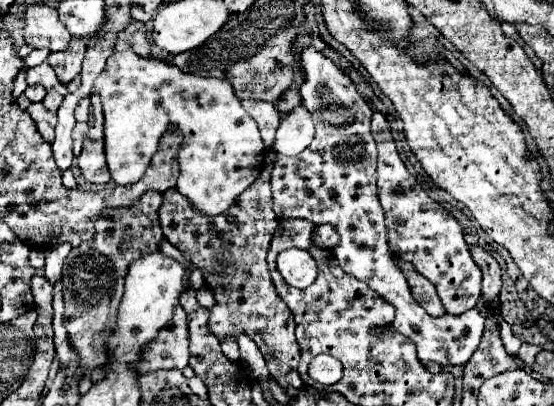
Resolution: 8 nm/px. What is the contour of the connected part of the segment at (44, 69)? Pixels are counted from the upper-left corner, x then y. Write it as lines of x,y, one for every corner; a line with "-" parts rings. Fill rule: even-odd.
43,62
43,64
35,66
35,68
29,68
29,72
27,72
27,84
29,86
31,84
43,84
49,94
53,94
53,92
61,96
68,94
66,85
60,83
55,78
55,72
53,72
53,68
47,62

